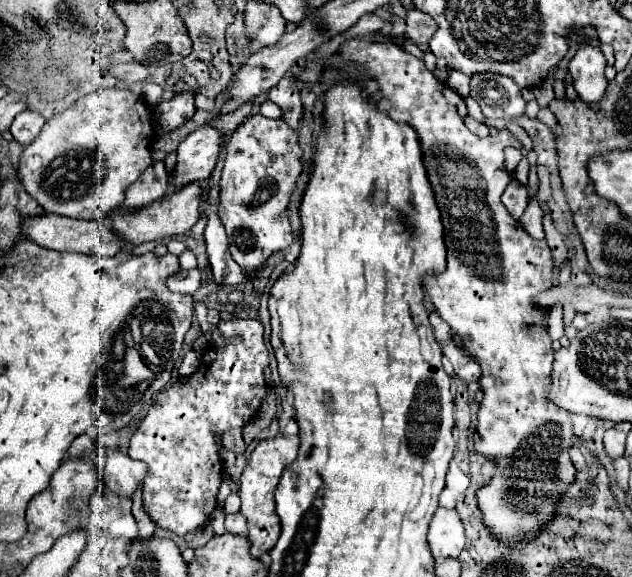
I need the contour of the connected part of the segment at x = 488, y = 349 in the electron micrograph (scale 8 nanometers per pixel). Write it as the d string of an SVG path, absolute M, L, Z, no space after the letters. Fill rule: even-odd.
M360 38L356 40L346 40L342 42L340 46L340 58L342 62L348 62L348 60L356 60L360 64L364 64L364 68L380 82L380 90L382 90L382 98L390 100L392 102L392 108L388 110L388 114L396 120L396 122L404 122L404 124L412 124L412 128L416 130L418 138L420 138L420 144L422 144L422 150L424 150L424 162L428 166L428 178L434 186L434 194L436 194L436 202L440 206L440 212L442 212L442 220L444 220L444 240L446 240L446 248L448 248L448 268L444 274L438 274L438 276L428 276L424 280L424 288L438 312L438 316L452 328L452 334L454 336L460 336L462 340L462 346L466 350L466 354L476 360L480 366L482 366L482 378L478 380L480 384L480 390L482 390L482 402L480 402L480 410L478 410L478 432L482 436L482 440L476 444L476 454L478 456L484 456L484 458L490 458L494 460L494 474L492 474L492 480L488 484L484 484L478 492L476 492L476 498L478 498L478 508L482 512L482 520L484 520L484 526L486 530L492 534L492 538L496 538L502 546L518 546L520 542L528 542L528 540L536 540L542 530L554 522L556 518L556 506L558 502L562 500L562 496L568 492L568 488L572 488L572 482L576 478L576 468L572 466L572 460L570 460L570 448L578 442L576 434L574 434L574 426L572 426L572 420L570 420L570 412L568 410L560 410L556 404L552 404L552 400L548 398L548 392L550 392L550 386L552 386L552 362L554 362L554 350L552 350L552 338L548 334L548 316L550 316L550 310L542 310L534 304L534 298L542 292L544 286L552 286L552 256L550 256L550 248L546 244L546 240L536 240L532 238L522 226L518 220L514 220L510 216L510 212L506 210L506 206L502 204L500 196L506 188L506 184L510 182L508 174L506 174L506 168L504 168L504 148L506 146L514 146L514 148L520 148L520 142L514 138L512 132L508 130L500 130L494 138L480 138L476 134L472 134L466 124L464 124L464 118L468 114L466 110L466 104L462 100L460 94L456 94L448 84L440 82L430 70L426 70L424 62L418 60L416 56L404 52L402 48L398 48L396 44L390 44L390 42L376 42L376 44L368 44L368 42L358 42Z

